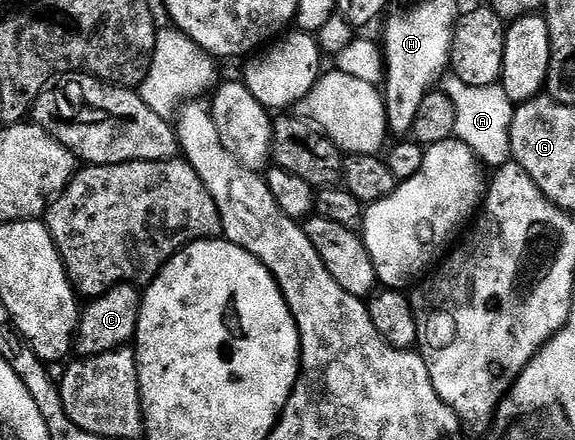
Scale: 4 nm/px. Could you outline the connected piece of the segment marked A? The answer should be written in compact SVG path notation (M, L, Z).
M456 77L456 86L449 96L455 106L455 139L463 141L487 167L497 168L509 162L509 128L515 105L503 87L499 83L476 87Z

